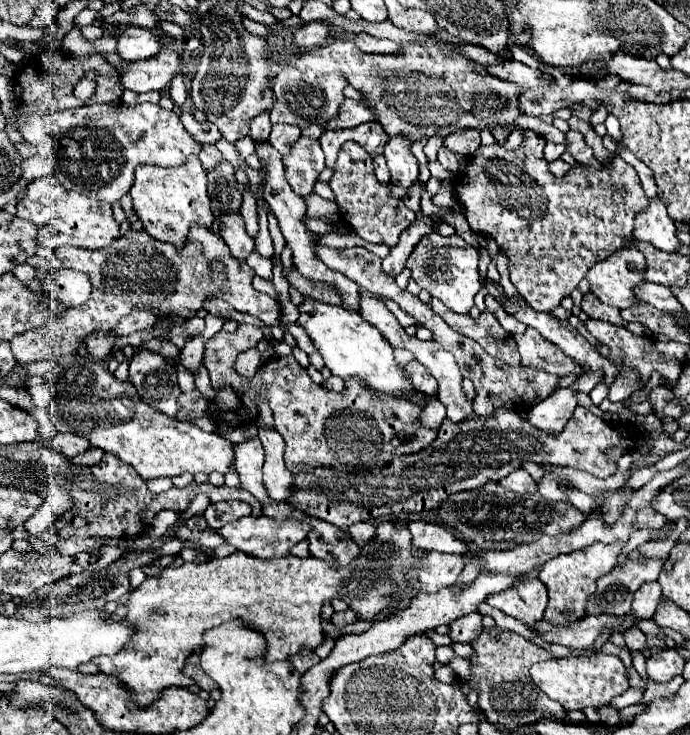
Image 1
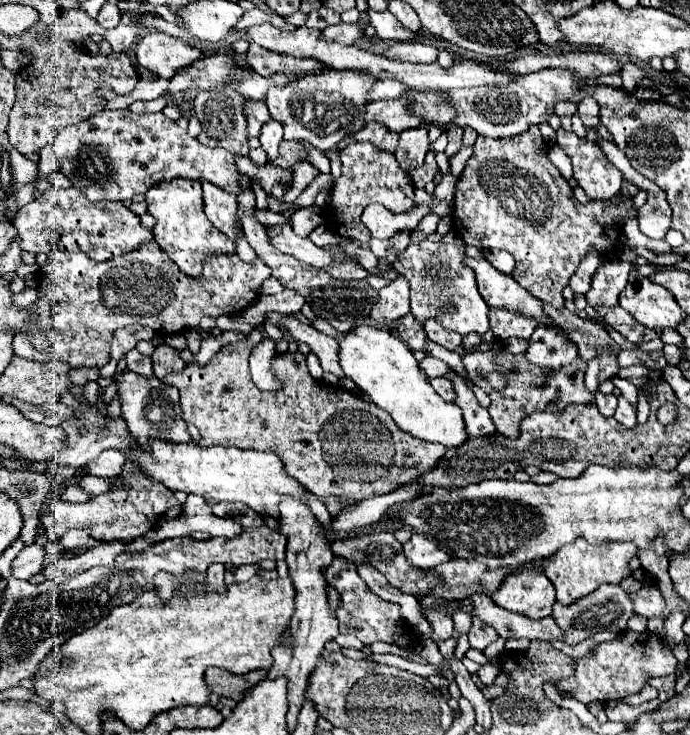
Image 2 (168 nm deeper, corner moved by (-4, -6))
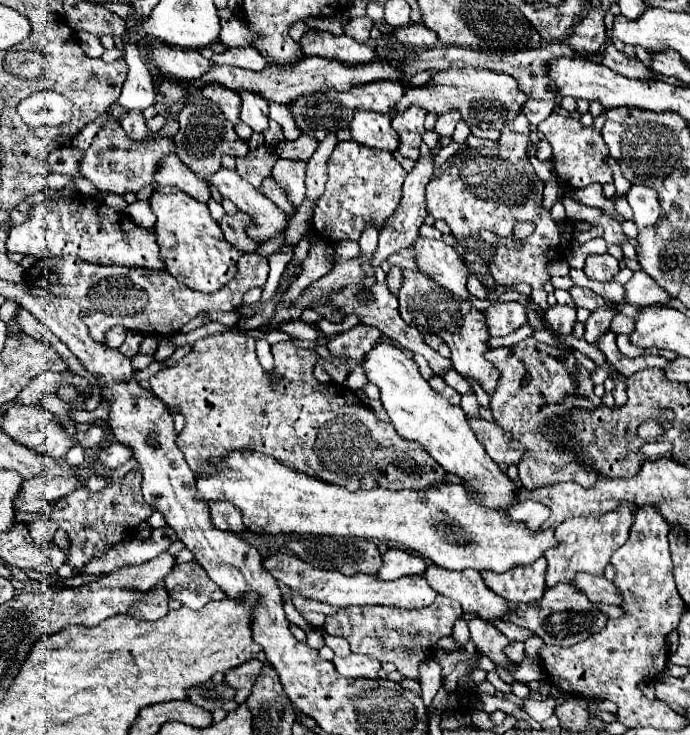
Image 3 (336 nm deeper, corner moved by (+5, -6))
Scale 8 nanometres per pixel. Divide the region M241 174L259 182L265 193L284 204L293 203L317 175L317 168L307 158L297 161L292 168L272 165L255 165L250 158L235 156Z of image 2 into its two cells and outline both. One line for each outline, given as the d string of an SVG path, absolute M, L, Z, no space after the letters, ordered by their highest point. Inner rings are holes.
M235 156L235 161L237 167L241 170L241 174L257 180L265 193L276 197L279 202L283 202L286 191L292 187L292 168L278 167L272 165L271 162L255 165L250 158L237 156Z
M307 158L300 159L295 165L292 166L293 182L290 190L286 191L283 197L283 203L293 203L296 198L304 192L304 189L310 185L312 180L317 175L317 168L308 161Z

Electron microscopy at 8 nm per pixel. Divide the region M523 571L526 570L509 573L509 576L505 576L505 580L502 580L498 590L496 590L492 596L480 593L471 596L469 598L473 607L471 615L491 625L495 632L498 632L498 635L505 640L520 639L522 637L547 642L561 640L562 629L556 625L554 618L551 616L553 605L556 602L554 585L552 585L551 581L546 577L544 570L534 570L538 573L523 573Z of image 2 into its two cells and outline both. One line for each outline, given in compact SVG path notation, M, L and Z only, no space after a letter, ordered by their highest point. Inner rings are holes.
M526 570L509 573L509 576L505 576L505 580L502 580L498 590L491 596L491 601L503 609L523 613L524 616L531 617L533 620L551 616L553 605L556 602L554 585L546 577L544 570L534 570L538 573L523 573L523 571Z
M476 593L469 600L473 607L471 615L491 625L495 632L498 632L498 635L505 640L520 639L523 637L530 640L551 642L552 640L562 639L562 629L556 625L552 616L533 620L531 617L524 616L523 613L514 613L495 605L494 601L491 601L491 596L486 594Z

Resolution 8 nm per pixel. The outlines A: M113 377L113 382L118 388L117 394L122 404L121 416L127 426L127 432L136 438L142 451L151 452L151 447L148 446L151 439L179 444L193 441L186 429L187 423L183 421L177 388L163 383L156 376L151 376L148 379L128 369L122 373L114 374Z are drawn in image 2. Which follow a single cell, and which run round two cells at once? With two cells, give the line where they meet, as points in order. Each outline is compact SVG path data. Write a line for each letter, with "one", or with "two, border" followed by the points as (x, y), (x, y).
A: one

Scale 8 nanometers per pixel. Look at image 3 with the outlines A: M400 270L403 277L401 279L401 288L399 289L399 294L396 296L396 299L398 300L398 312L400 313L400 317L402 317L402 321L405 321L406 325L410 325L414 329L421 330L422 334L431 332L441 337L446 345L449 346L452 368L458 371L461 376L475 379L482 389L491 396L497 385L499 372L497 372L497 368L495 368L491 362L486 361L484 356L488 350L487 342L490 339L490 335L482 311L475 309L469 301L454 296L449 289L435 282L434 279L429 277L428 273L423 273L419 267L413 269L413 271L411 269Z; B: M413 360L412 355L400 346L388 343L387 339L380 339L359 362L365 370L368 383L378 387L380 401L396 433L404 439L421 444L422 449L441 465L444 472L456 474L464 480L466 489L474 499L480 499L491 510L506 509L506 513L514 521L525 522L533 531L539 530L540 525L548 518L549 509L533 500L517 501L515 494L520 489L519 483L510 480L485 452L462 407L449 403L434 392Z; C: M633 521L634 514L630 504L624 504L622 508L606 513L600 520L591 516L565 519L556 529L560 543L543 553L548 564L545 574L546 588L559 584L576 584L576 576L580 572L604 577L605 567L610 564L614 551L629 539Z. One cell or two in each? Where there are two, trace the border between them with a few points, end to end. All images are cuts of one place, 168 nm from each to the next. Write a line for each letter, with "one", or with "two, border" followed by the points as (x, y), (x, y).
A: one
B: one
C: one

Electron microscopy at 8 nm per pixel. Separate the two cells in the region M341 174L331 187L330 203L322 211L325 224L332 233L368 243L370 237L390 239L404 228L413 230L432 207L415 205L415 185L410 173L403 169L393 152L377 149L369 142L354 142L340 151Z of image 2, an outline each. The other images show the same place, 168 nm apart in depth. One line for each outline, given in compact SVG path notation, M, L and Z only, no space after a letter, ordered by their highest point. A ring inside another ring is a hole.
M354 142L340 151L341 174L331 187L330 203L322 211L325 224L332 233L368 243L370 231L361 221L367 205L379 203L395 214L410 211L414 206L415 185L410 173L403 169L393 152L377 149L369 142Z
M374 203L367 205L362 212L361 221L376 239L390 239L394 233L404 228L413 230L424 216L430 214L432 207L427 204L414 206L410 211L395 214L384 205Z

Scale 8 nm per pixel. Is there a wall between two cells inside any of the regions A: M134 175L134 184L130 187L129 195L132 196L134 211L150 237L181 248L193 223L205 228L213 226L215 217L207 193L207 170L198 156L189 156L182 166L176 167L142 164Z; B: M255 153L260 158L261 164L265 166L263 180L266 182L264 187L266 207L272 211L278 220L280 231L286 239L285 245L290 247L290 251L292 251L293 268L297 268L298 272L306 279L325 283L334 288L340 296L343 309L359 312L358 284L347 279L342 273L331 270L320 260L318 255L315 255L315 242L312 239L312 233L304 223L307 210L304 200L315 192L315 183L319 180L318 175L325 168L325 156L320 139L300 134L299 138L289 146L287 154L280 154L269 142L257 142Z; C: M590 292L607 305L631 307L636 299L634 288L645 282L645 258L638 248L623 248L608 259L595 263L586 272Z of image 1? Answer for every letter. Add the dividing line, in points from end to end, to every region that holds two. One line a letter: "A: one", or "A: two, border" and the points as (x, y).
A: one
B: two, border (282, 154), (280, 160), (283, 165), (285, 180), (289, 187), (303, 200)
C: one

